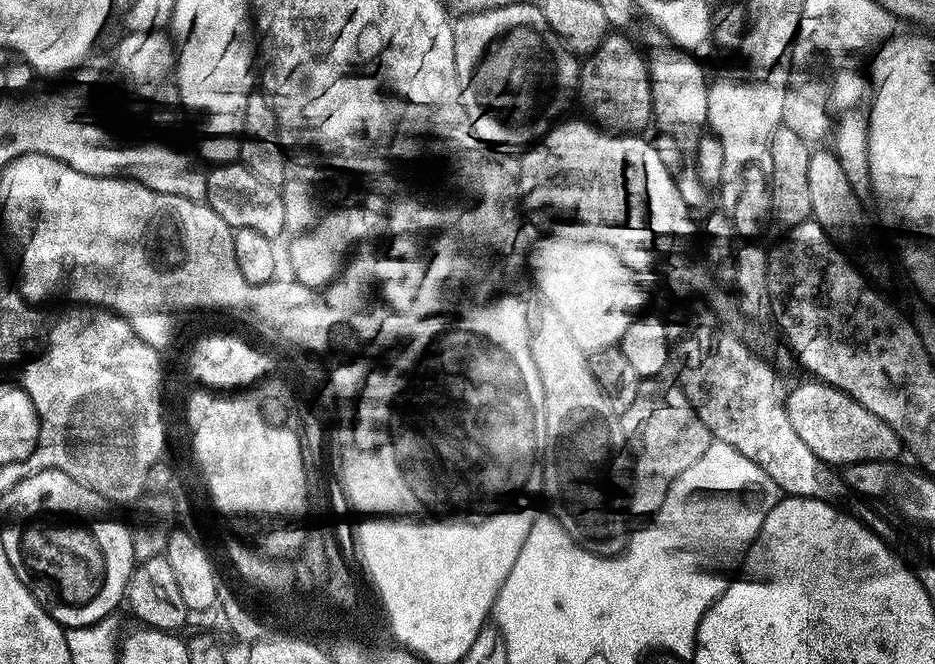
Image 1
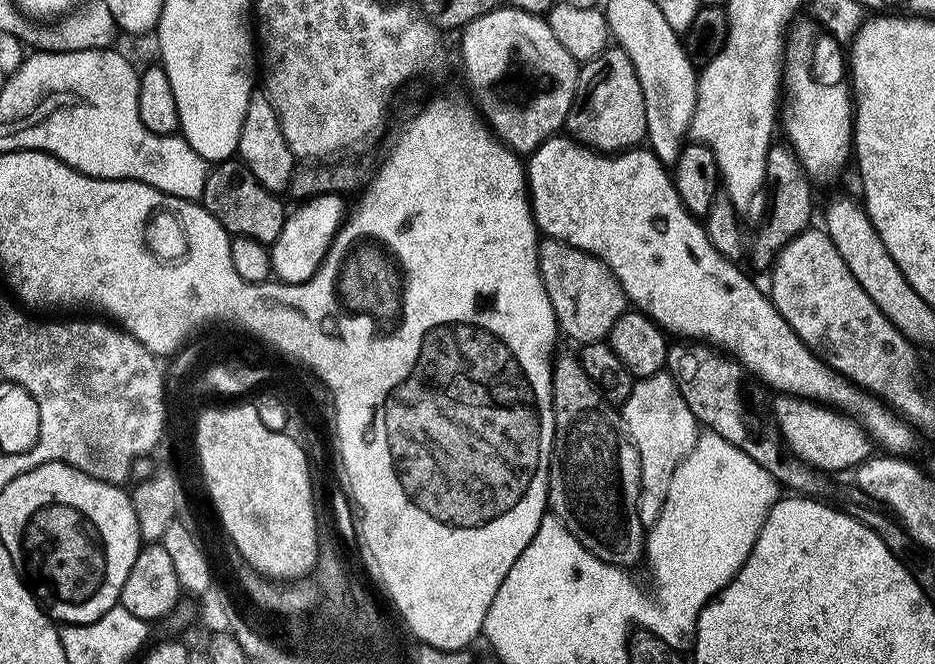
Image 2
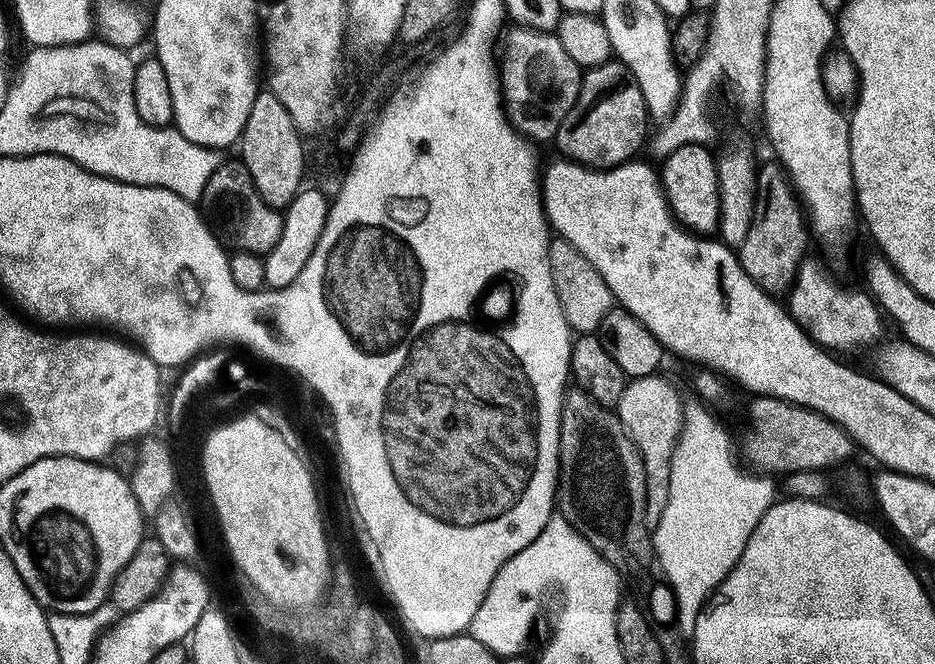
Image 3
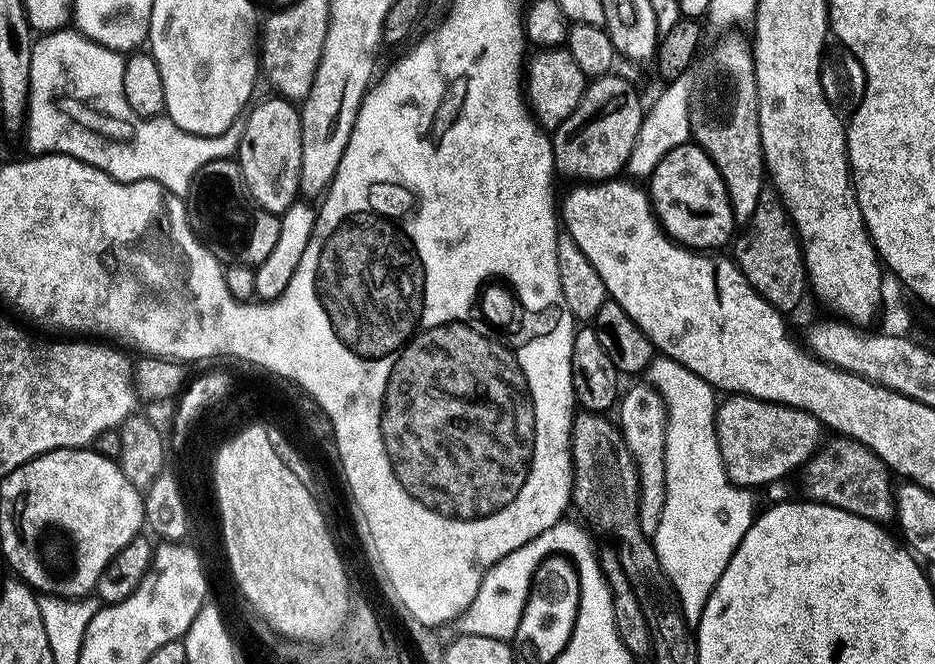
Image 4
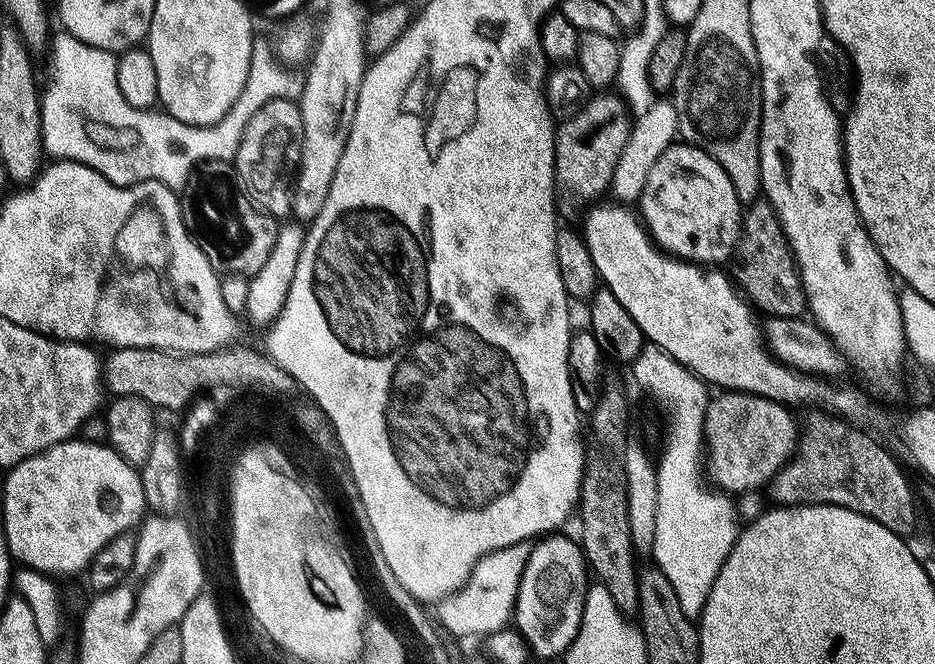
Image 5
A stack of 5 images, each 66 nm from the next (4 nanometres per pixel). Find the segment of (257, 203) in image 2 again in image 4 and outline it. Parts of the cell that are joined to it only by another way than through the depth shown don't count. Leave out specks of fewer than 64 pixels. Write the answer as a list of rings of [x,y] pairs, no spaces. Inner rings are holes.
[[[231,159],[218,160],[211,165],[210,170],[196,177],[192,182],[190,201],[192,200],[192,216],[190,212],[190,223],[192,231],[202,241],[205,248],[225,265],[251,264],[253,266],[266,262],[270,250],[278,243],[278,230],[280,229],[280,216],[275,212],[268,212],[265,208],[259,208],[251,196],[242,194],[241,189],[232,185],[228,176],[236,176],[237,165]]]

